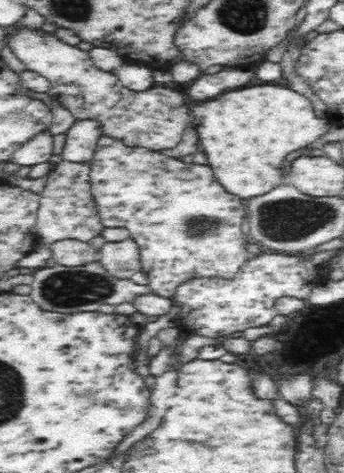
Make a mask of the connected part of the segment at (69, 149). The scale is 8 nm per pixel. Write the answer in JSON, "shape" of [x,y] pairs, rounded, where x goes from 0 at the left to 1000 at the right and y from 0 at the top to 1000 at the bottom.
{"shape":[[[235,254],[218,258],[198,273],[189,307],[177,321],[183,338],[215,345],[256,345],[276,321],[285,292],[291,292],[291,268],[267,254]]]}

